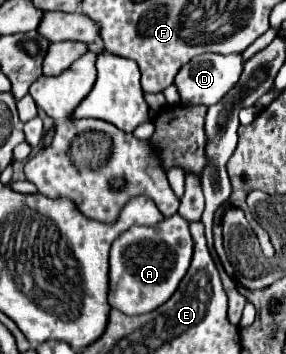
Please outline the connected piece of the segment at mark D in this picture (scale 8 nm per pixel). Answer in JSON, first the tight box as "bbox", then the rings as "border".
{"bbox":[173,54,243,106],"border":[[[201,54],[201,56],[193,58],[185,66],[181,66],[181,70],[177,72],[177,78],[173,82],[177,86],[181,104],[183,106],[199,106],[199,104],[211,106],[213,102],[219,102],[235,86],[235,82],[239,80],[241,68],[243,68],[241,54],[227,54],[227,56]]]}

